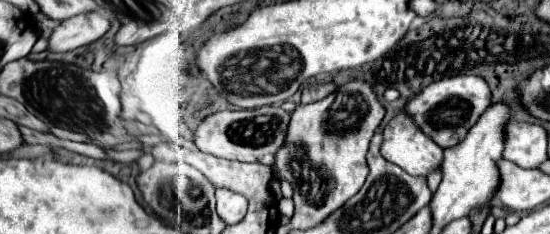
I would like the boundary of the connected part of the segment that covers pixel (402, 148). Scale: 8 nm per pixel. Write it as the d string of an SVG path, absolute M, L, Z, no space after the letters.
M400 109L384 127L382 155L410 175L428 175L440 167L442 147L438 147L416 121Z

